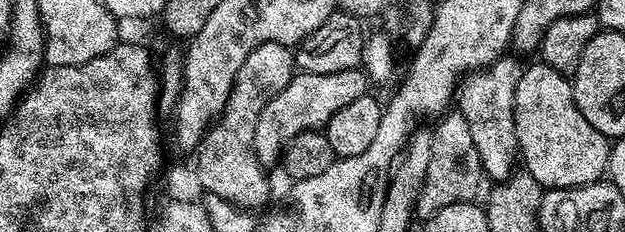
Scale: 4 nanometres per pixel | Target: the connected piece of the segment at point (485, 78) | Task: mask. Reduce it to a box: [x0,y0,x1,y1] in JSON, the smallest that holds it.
[456,57,524,181]

